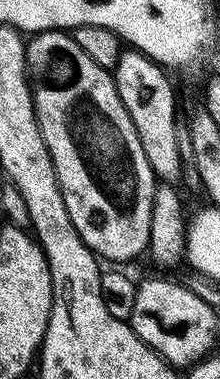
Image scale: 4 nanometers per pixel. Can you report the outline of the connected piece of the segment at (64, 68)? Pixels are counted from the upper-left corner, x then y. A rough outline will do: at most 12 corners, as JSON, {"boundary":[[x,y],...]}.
{"boundary":[[68,32],[27,41],[75,231],[125,263],[155,178],[114,74]]}

